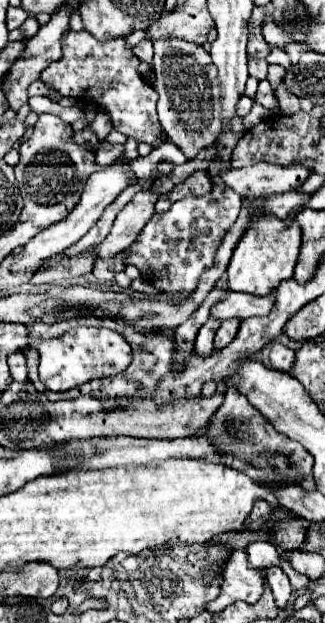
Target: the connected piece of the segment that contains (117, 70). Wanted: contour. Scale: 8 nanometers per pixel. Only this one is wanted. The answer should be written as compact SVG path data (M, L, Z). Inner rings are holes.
M68 31L62 41L62 51L62 61L50 63L50 67L42 71L40 81L52 85L64 97L76 97L96 103L112 117L116 131L134 137L136 141L144 141L152 147L160 147L162 143L166 143L166 139L160 135L162 129L156 115L158 93L154 93L154 89L142 81L142 75L138 73L140 61L130 49L126 49L124 39L112 39L102 43L96 41L88 31ZM154 135L156 141L150 141Z

